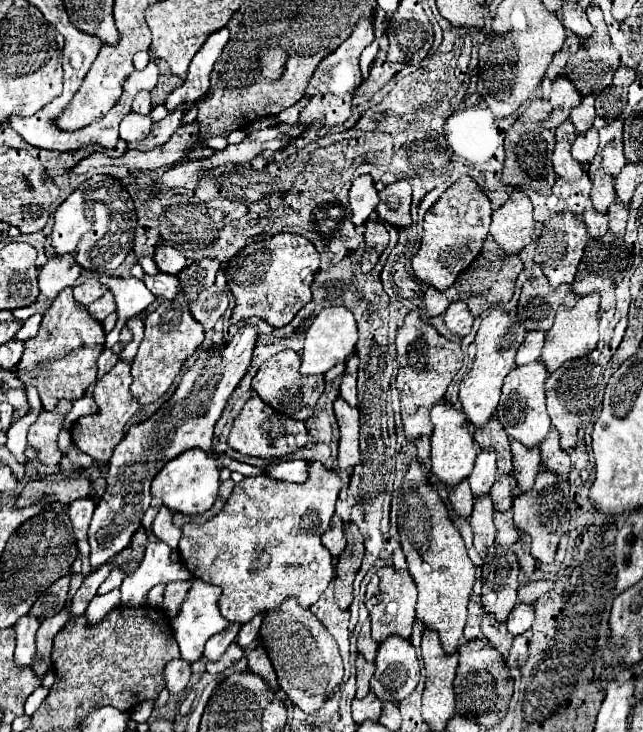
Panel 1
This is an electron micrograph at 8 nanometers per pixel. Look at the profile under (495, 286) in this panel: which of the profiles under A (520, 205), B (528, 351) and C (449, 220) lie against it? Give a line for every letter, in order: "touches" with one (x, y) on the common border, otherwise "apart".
A: touches (500, 246)
B: apart
C: touches (472, 260)

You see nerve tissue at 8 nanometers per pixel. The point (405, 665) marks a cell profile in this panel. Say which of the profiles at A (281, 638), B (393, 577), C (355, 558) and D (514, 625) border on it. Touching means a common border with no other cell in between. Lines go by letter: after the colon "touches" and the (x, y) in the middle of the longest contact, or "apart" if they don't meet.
A: apart
B: touches (395, 634)
C: apart
D: apart

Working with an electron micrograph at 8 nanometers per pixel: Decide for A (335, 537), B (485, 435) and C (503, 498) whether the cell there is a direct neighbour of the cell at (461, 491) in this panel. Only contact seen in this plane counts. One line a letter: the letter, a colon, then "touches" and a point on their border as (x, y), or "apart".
A: apart
B: apart
C: apart

